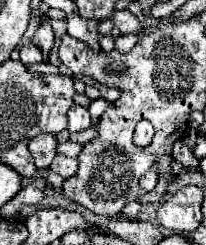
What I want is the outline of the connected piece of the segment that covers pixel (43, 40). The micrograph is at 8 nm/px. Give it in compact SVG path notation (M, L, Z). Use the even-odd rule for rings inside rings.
M46 21L46 23L42 23L42 25L38 27L38 31L36 31L36 35L34 35L32 43L42 51L44 63L48 63L48 53L50 53L52 45L54 45L54 33L52 33L52 27L50 27L50 23L48 23L48 21Z

